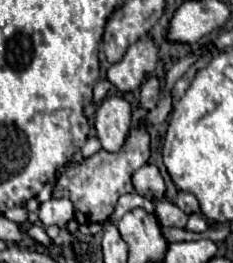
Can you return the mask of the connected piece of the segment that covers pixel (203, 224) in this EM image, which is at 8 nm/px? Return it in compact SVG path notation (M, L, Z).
M193 214L190 216L187 222L187 230L195 231L197 233L205 232L208 229L208 224L206 219L203 218L199 214Z

